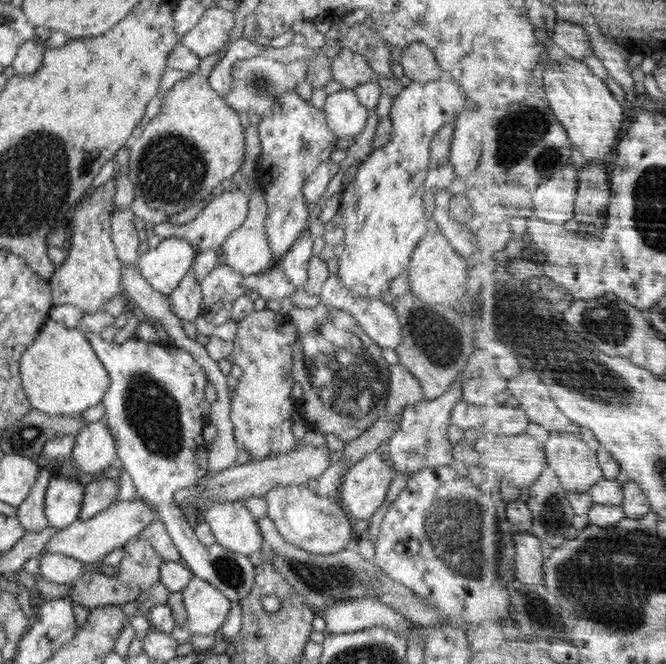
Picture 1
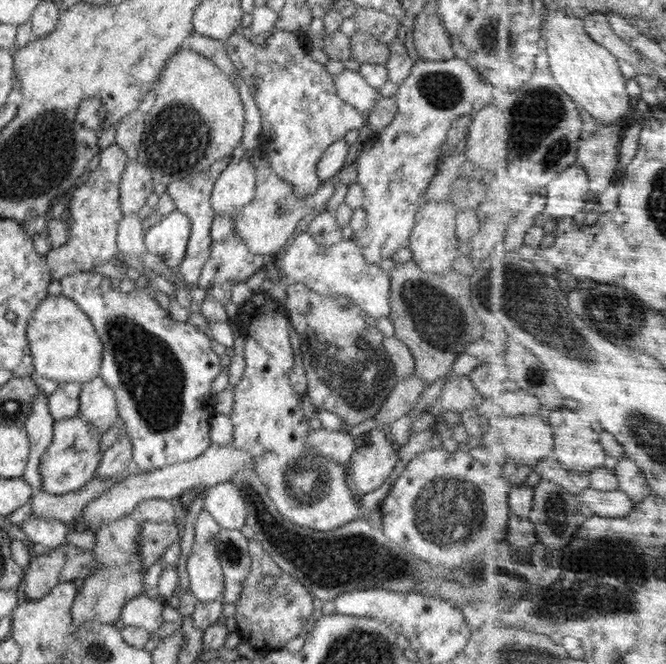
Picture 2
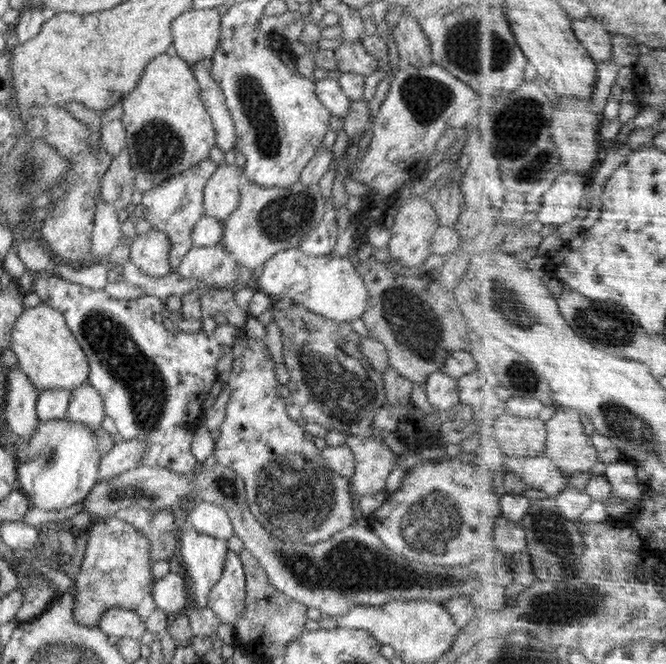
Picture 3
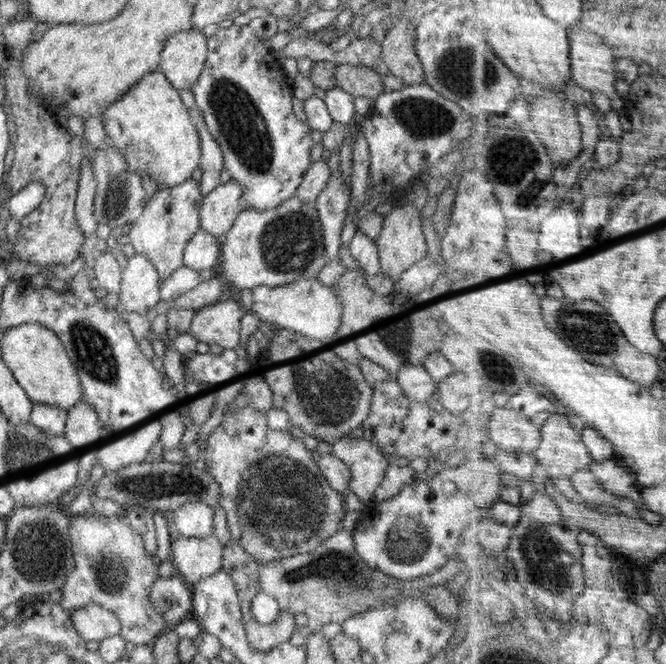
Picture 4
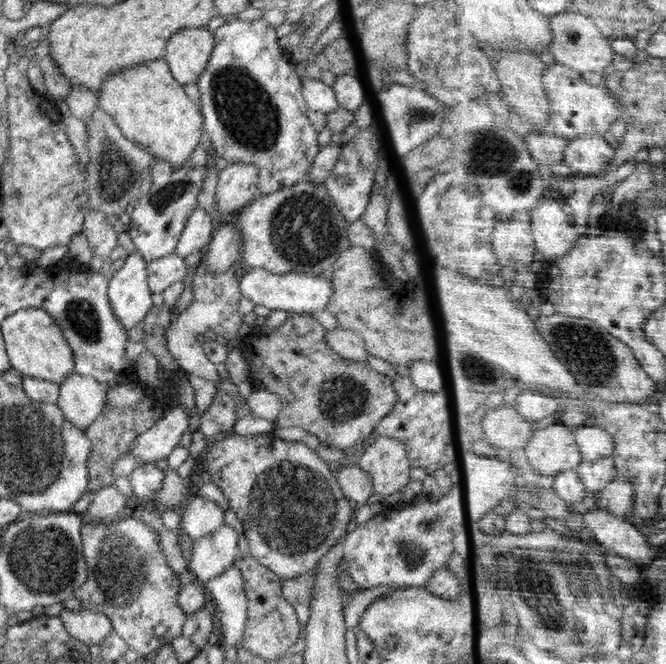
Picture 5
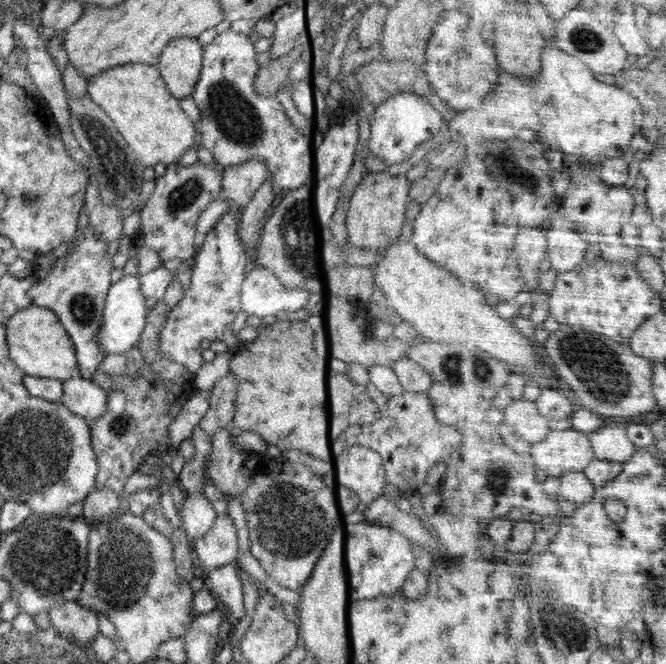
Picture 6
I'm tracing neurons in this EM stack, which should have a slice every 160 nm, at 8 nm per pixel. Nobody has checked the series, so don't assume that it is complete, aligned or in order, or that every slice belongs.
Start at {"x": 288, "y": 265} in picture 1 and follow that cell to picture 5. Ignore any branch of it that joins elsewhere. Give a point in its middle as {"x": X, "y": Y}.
{"x": 292, "y": 293}

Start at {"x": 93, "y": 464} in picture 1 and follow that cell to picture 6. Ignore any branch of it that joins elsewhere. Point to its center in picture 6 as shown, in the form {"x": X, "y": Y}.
{"x": 84, "y": 398}

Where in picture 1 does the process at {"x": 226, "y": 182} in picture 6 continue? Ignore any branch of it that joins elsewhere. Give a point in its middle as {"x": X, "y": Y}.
{"x": 226, "y": 213}

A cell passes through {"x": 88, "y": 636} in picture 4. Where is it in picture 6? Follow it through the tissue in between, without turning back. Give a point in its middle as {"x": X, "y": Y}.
{"x": 69, "y": 618}

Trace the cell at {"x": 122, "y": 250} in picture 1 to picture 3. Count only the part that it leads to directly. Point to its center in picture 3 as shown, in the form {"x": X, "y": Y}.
{"x": 118, "y": 184}

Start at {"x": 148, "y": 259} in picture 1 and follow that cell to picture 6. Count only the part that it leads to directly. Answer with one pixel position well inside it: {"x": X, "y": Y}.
{"x": 126, "y": 315}

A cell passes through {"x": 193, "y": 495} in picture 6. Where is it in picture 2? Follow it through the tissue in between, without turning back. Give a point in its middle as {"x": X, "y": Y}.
{"x": 223, "y": 501}

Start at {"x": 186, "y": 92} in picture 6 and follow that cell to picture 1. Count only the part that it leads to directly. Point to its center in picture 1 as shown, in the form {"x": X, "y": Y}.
{"x": 207, "y": 39}

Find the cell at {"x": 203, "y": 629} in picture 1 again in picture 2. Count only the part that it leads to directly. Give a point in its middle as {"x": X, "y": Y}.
{"x": 206, "y": 579}

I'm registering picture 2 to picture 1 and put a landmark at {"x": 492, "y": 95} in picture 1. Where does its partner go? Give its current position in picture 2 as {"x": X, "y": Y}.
{"x": 506, "y": 81}

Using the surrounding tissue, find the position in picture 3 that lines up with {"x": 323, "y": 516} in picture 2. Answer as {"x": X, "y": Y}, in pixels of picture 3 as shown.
{"x": 316, "y": 528}

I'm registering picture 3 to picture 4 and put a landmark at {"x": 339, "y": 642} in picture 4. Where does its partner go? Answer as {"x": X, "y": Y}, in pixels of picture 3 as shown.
{"x": 350, "y": 633}

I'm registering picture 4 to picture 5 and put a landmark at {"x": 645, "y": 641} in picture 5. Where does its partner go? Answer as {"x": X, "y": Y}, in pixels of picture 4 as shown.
{"x": 656, "y": 634}

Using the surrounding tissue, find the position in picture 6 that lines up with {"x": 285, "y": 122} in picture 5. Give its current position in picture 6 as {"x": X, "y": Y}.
{"x": 284, "y": 132}

